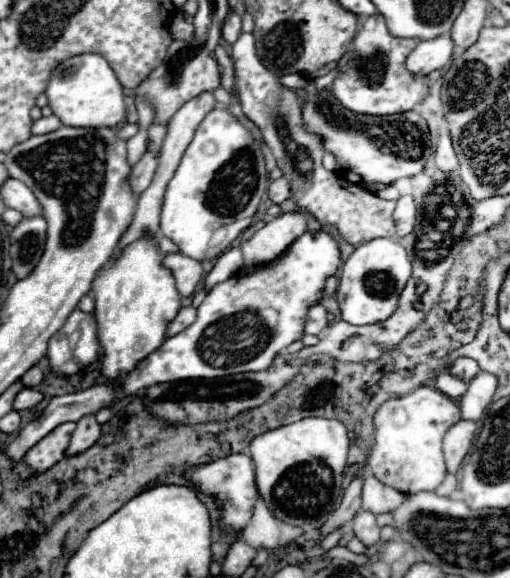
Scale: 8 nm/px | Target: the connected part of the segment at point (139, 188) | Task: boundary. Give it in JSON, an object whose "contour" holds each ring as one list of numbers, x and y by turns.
{"contour":[[146,151,144,157,132,167,130,187,132,187,134,195,140,195,140,193,144,193,144,189,148,189,148,185,154,179,156,167,158,167,158,161,156,161,156,157,150,151]]}

